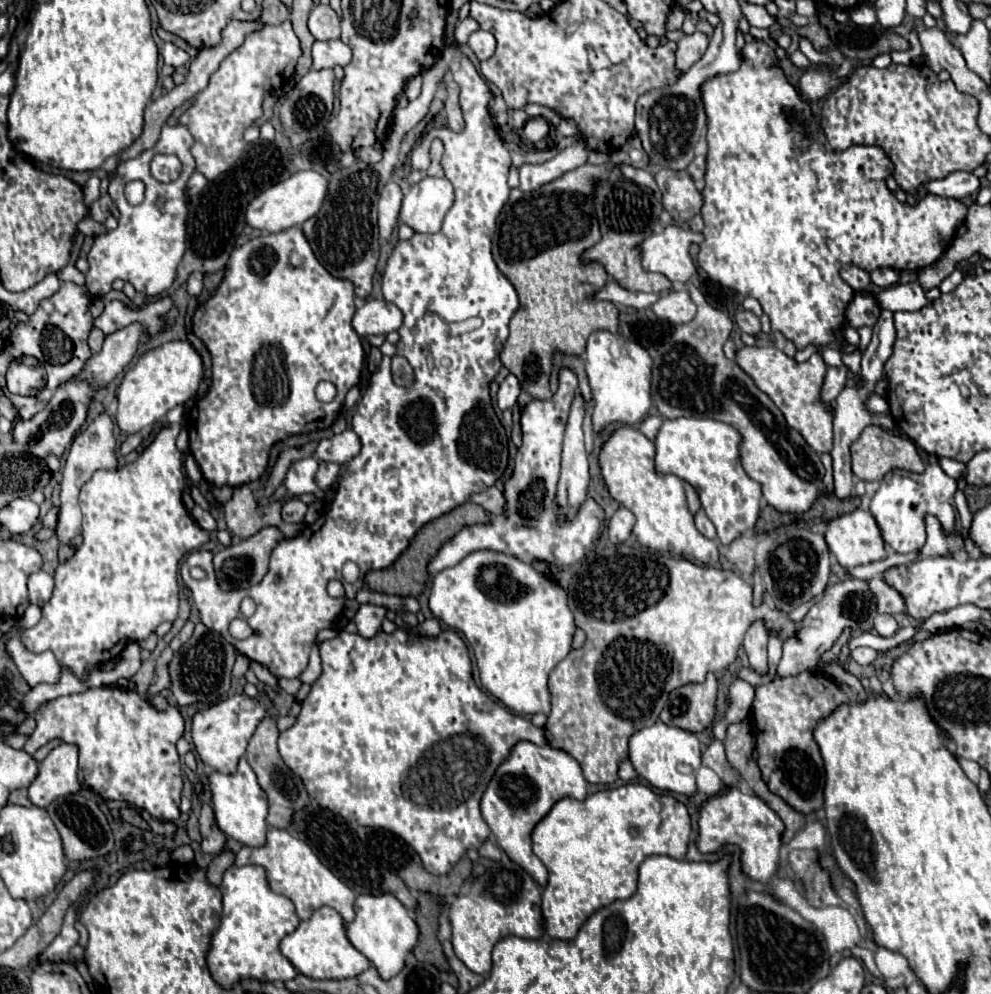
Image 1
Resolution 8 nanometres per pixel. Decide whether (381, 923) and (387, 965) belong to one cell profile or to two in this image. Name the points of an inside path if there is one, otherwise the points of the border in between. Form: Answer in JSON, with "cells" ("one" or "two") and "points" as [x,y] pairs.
{"cells":"one","points":[[386,944]]}

